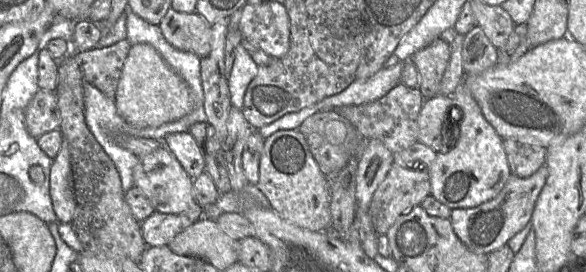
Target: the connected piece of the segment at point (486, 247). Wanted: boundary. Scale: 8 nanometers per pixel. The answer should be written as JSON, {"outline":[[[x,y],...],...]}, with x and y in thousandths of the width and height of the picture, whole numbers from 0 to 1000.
{"outline":[[[932,599],[899,654],[872,640],[852,713],[836,739],[807,765],[770,768],[768,813],[776,860],[799,915],[816,934],[833,938],[862,904],[906,813],[935,640]]]}

